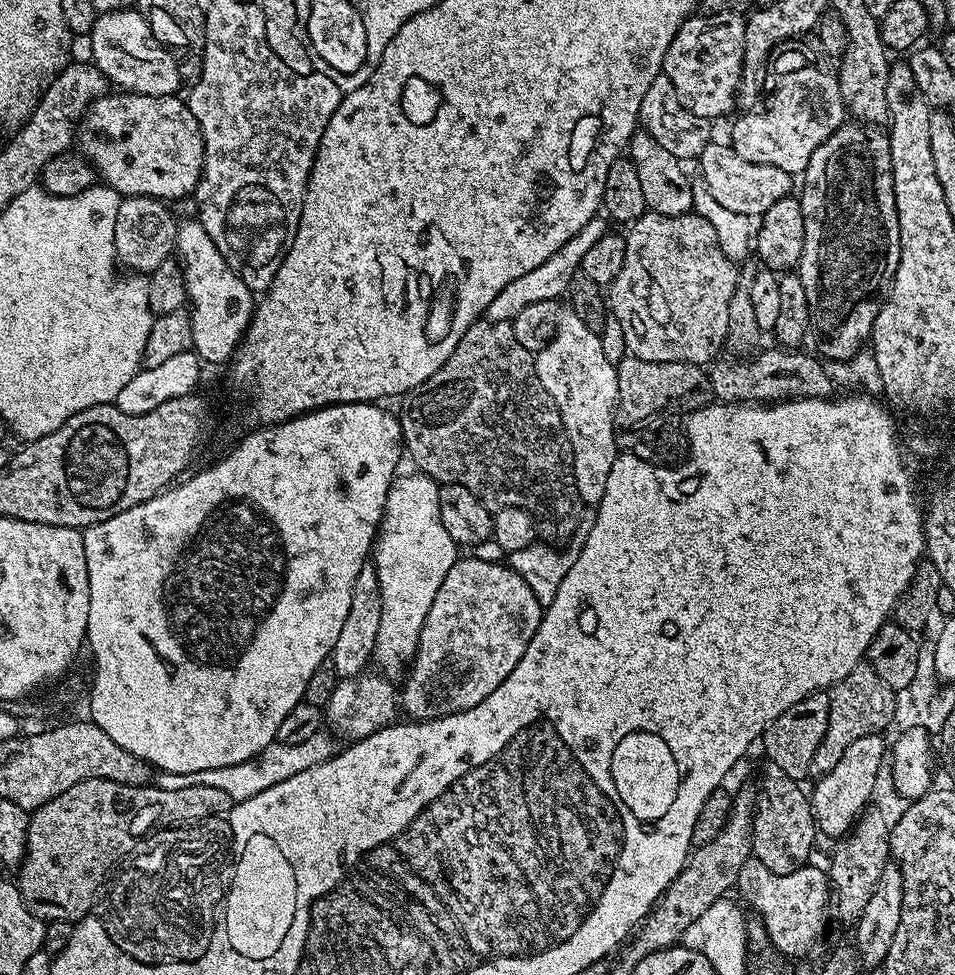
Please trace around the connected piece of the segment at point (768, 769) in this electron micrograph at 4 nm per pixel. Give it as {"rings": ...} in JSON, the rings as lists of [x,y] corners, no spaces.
{"rings":[[[765,763],[764,777],[760,780],[758,795],[756,798],[756,812],[752,815],[752,855],[766,870],[774,870],[774,874],[790,874],[794,870],[805,867],[812,856],[812,847],[816,844],[818,829],[816,826],[816,816],[812,812],[812,801],[809,793],[804,792],[801,781],[790,778],[778,770],[778,766]]]}

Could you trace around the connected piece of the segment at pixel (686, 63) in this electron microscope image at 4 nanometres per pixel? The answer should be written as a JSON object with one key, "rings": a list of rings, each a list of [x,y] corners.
{"rings":[[[738,12],[713,16],[693,14],[678,34],[674,34],[674,42],[670,42],[670,50],[666,50],[662,72],[674,82],[674,90],[678,90],[681,100],[694,114],[715,118],[737,107],[746,38],[744,22],[745,17]]]}

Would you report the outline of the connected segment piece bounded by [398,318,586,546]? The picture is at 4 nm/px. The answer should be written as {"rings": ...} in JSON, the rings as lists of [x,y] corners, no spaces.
{"rings":[[[481,318],[476,323],[471,324],[466,330],[466,334],[462,334],[454,354],[450,354],[450,358],[446,358],[444,365],[430,378],[426,378],[426,382],[422,382],[412,392],[407,393],[403,397],[402,403],[404,405],[401,406],[400,412],[398,411],[402,444],[407,455],[408,452],[412,455],[413,462],[420,467],[417,469],[423,475],[440,484],[466,486],[466,490],[470,490],[470,494],[474,494],[479,498],[489,510],[505,508],[506,506],[518,506],[522,510],[526,510],[538,521],[539,539],[553,546],[563,545],[581,531],[580,519],[583,518],[584,512],[586,512],[586,505],[582,502],[582,498],[578,494],[578,486],[574,482],[574,462],[572,461],[570,438],[566,434],[554,398],[548,393],[546,386],[542,386],[542,382],[538,378],[533,353],[528,352],[526,346],[522,346],[522,342],[518,342],[518,338],[514,338],[514,330],[509,321]]]}

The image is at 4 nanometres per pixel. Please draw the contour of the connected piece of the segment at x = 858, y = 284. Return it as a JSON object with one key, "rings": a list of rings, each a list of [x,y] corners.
{"rings":[[[845,122],[837,132],[830,134],[830,138],[826,138],[822,146],[818,146],[818,150],[814,150],[802,173],[802,180],[804,189],[798,192],[798,199],[802,206],[806,238],[802,242],[798,275],[802,278],[802,286],[806,286],[811,331],[817,336],[815,351],[825,361],[843,362],[857,356],[860,349],[869,343],[880,306],[898,270],[900,227],[894,202],[894,178],[887,131],[867,122]]]}

